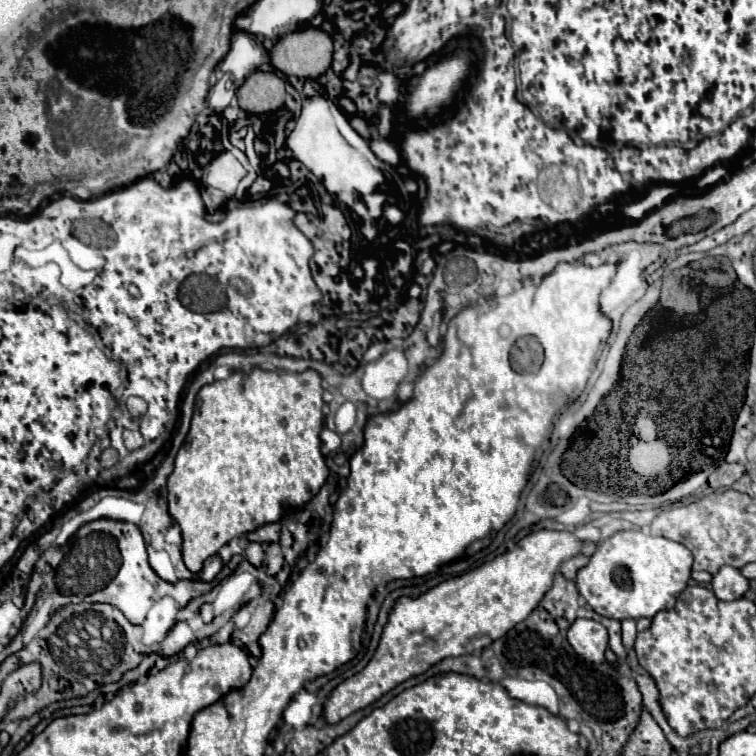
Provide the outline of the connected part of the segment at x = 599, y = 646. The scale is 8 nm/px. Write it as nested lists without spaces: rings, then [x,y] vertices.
[[[578,618],[568,630],[568,642],[588,664],[602,664],[608,646],[608,632],[596,620]]]

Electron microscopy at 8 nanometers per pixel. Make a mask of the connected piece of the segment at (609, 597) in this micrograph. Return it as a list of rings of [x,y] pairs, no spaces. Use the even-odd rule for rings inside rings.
[[[622,530],[598,544],[596,552],[590,556],[590,562],[578,570],[576,588],[592,606],[592,610],[598,612],[600,616],[614,618],[614,620],[652,618],[656,612],[668,610],[676,604],[678,594],[688,586],[690,570],[692,570],[692,552],[680,542],[648,536],[640,530]]]

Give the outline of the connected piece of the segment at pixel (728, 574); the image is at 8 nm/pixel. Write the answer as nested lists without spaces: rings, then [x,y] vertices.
[[[722,566],[712,578],[712,592],[718,600],[738,600],[748,590],[748,580],[740,574],[738,568]]]

